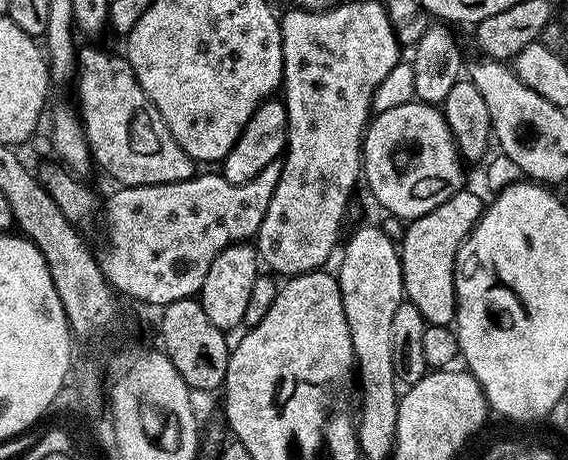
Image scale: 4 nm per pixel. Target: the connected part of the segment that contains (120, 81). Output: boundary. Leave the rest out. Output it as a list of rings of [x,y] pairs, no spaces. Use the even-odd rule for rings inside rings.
[[[83,50],[77,54],[77,79],[79,78],[79,110],[77,117],[83,124],[83,137],[91,149],[96,167],[100,166],[111,178],[116,178],[120,187],[139,185],[173,184],[188,181],[197,174],[197,163],[173,140],[165,120],[157,108],[145,96],[141,84],[135,78],[133,68],[126,57],[106,54],[103,50]]]

